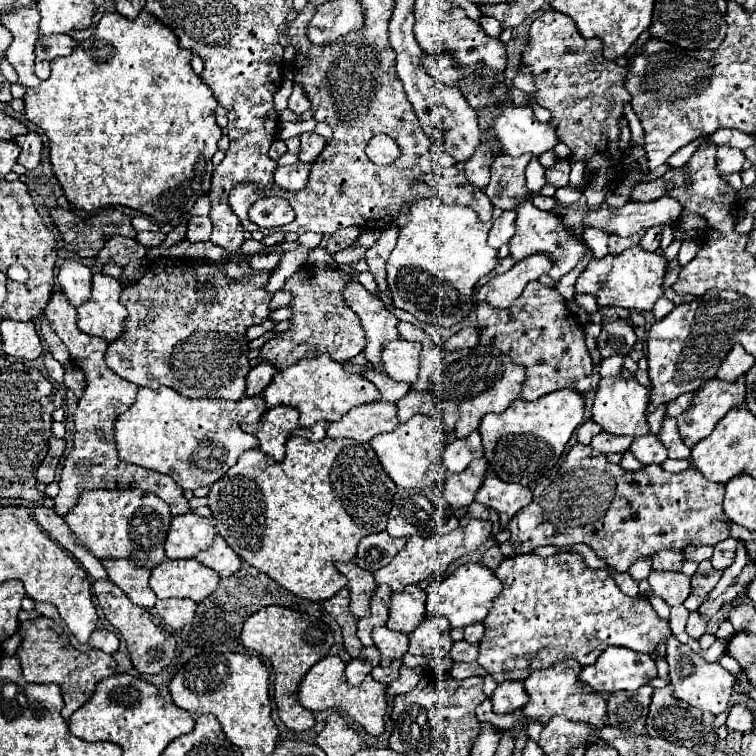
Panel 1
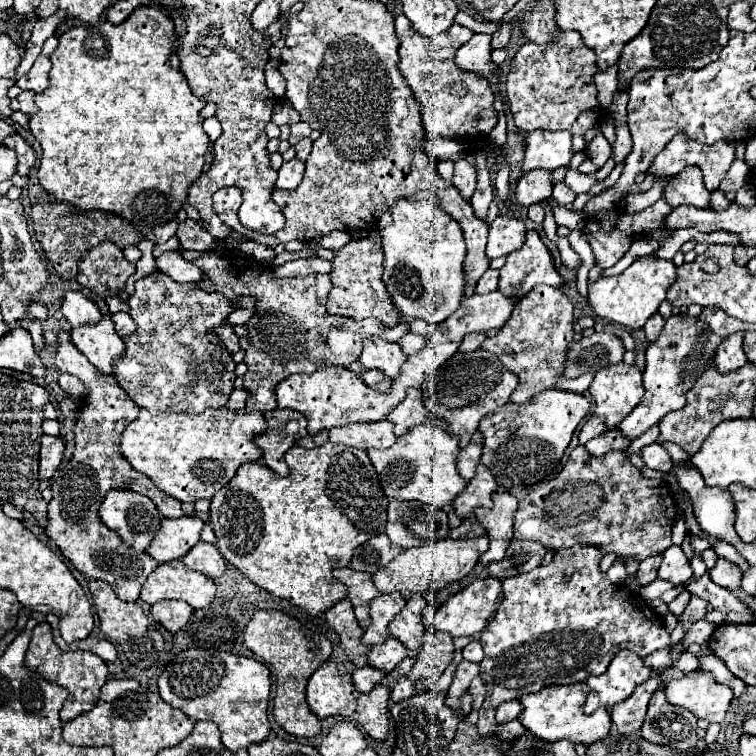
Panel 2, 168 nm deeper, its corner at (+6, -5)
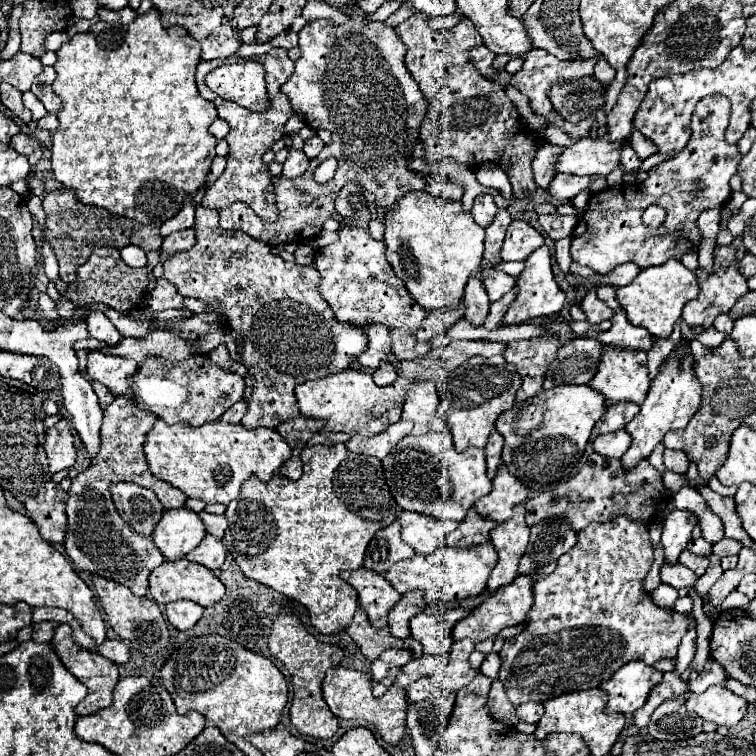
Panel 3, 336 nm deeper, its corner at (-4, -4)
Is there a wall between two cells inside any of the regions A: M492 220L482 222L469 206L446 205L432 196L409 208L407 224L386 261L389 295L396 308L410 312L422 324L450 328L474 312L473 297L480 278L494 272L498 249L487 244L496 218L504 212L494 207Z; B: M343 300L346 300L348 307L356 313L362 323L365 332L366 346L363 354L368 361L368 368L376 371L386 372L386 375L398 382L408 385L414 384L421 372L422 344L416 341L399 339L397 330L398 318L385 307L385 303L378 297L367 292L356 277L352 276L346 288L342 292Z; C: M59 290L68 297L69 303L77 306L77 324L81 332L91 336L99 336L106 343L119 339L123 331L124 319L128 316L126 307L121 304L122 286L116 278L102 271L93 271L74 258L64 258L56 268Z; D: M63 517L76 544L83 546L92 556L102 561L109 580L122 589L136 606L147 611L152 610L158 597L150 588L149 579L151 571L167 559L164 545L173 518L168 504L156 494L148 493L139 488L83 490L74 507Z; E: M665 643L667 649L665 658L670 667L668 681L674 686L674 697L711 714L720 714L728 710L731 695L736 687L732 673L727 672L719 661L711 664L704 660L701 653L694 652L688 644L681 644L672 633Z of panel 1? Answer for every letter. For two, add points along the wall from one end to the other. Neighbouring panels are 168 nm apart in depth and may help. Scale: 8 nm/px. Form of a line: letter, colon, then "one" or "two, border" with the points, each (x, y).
A: one
B: two, border (398, 339), (389, 341), (380, 353), (380, 362), (383, 370)
C: two, border (93, 273), (90, 279), (89, 298), (77, 307)
D: two, border (102, 561), (106, 558), (131, 559), (150, 571)
E: one

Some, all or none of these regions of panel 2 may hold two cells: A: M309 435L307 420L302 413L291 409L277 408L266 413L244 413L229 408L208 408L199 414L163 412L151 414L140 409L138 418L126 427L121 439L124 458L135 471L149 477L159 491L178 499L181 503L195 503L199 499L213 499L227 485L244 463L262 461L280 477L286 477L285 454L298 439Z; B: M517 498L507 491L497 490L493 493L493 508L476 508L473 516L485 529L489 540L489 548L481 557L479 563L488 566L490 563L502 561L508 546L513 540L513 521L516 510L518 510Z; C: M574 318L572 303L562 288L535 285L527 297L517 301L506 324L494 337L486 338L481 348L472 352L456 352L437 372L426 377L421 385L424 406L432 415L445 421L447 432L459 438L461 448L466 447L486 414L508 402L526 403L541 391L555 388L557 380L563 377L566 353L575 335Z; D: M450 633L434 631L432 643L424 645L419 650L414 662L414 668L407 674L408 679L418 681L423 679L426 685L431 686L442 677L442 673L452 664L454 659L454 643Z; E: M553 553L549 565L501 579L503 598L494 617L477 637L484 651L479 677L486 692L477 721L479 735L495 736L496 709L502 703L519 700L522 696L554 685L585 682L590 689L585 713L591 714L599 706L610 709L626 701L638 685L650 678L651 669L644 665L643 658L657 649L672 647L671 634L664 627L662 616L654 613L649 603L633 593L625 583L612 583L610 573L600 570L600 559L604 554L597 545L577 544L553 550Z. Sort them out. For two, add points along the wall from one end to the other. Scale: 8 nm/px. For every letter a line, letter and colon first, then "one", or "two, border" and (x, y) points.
A: two, border (263, 414), (267, 429), (254, 440), (261, 449), (262, 460)
B: one
C: two, border (481, 348), (491, 352), (517, 377), (517, 385), (509, 397), (510, 401)
D: one
E: two, border (642, 658), (637, 653), (623, 648), (601, 674), (590, 675), (584, 681)

